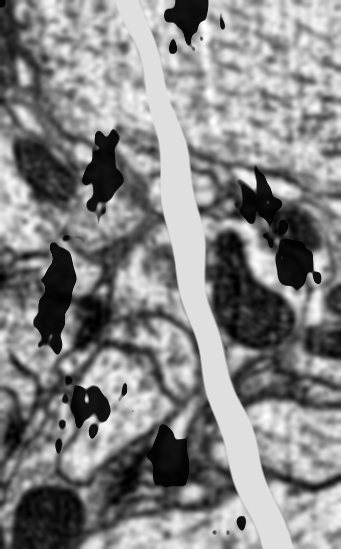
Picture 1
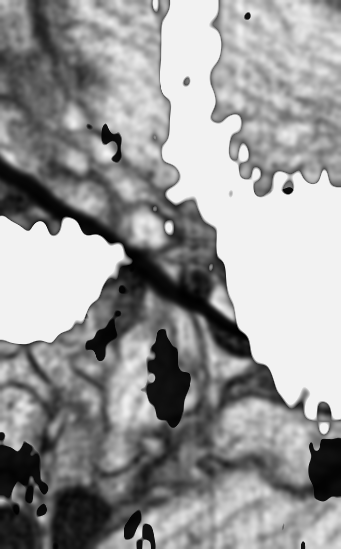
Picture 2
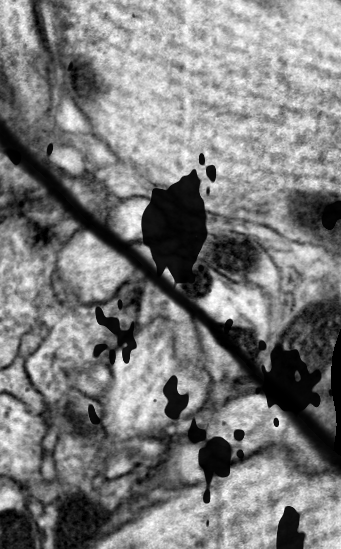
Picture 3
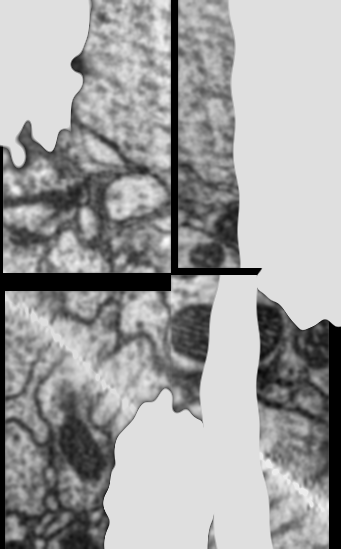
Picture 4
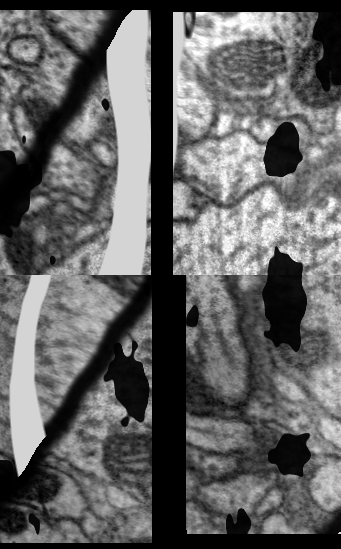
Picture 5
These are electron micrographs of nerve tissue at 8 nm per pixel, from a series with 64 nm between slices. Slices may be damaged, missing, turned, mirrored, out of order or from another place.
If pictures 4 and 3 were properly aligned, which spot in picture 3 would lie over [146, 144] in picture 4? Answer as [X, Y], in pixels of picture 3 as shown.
[174, 167]

